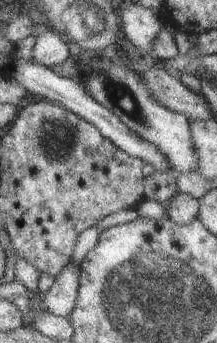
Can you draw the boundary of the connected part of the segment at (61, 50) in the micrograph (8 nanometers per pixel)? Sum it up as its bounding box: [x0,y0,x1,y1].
[32,27,68,67]

